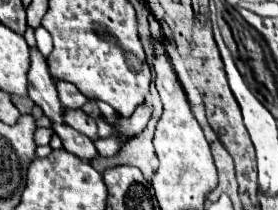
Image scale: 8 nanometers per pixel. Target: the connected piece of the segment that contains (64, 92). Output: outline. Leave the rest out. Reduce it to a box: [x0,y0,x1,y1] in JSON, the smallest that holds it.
[56,81,88,109]

